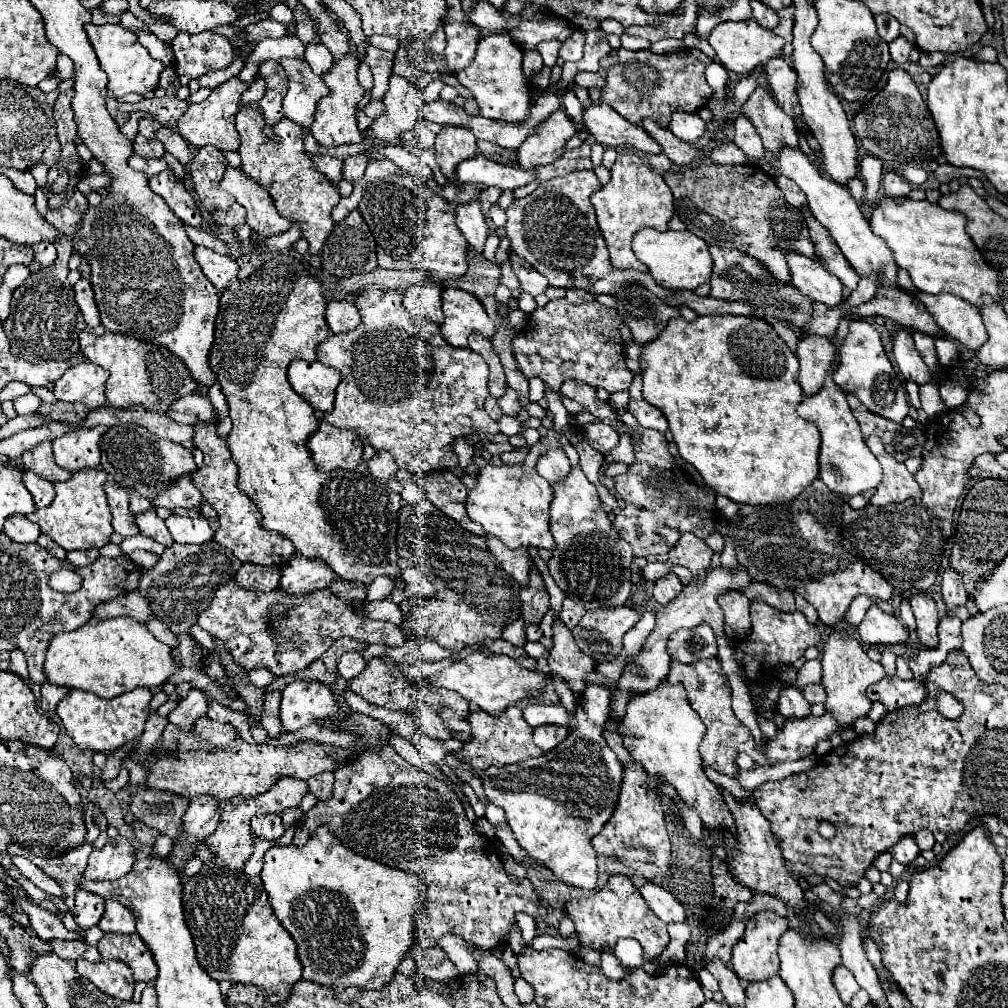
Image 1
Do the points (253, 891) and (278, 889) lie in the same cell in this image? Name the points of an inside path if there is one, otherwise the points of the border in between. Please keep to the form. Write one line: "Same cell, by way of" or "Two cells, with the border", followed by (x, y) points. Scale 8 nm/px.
Two cells, with the border (260, 876), (276, 919), (278, 919), (280, 925), (288, 931), (290, 937), (296, 942), (301, 966)

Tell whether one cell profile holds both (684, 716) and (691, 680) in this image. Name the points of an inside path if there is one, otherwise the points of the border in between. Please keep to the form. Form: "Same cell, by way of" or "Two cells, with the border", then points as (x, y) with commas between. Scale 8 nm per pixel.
Two cells, with the border (662, 683), (684, 687), (690, 707), (696, 711), (700, 716), (701, 722), (704, 723), (705, 737), (701, 740), (701, 756), (705, 766)

